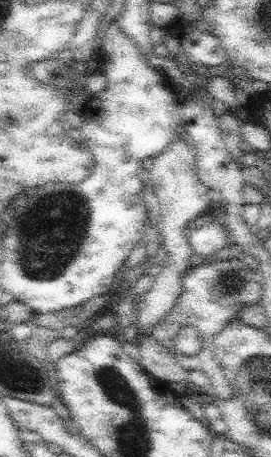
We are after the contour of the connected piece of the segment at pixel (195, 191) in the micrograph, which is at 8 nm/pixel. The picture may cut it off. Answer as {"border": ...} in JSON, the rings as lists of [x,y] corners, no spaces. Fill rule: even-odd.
{"border":[[[179,139],[175,143],[169,145],[169,149],[165,149],[161,155],[155,158],[154,166],[151,168],[148,179],[153,188],[154,193],[158,197],[160,203],[161,221],[159,227],[163,236],[162,247],[167,251],[167,258],[160,267],[160,272],[156,276],[155,282],[141,300],[135,305],[135,311],[138,312],[138,321],[136,328],[138,329],[137,339],[135,342],[127,342],[123,340],[124,351],[137,361],[140,361],[140,337],[149,335],[152,327],[160,324],[164,317],[174,308],[177,299],[180,299],[183,293],[183,278],[185,272],[193,267],[189,264],[189,257],[195,254],[194,247],[188,238],[188,230],[192,226],[192,222],[198,216],[203,216],[214,204],[209,199],[210,187],[199,179],[196,172],[195,151],[191,140]]]}

